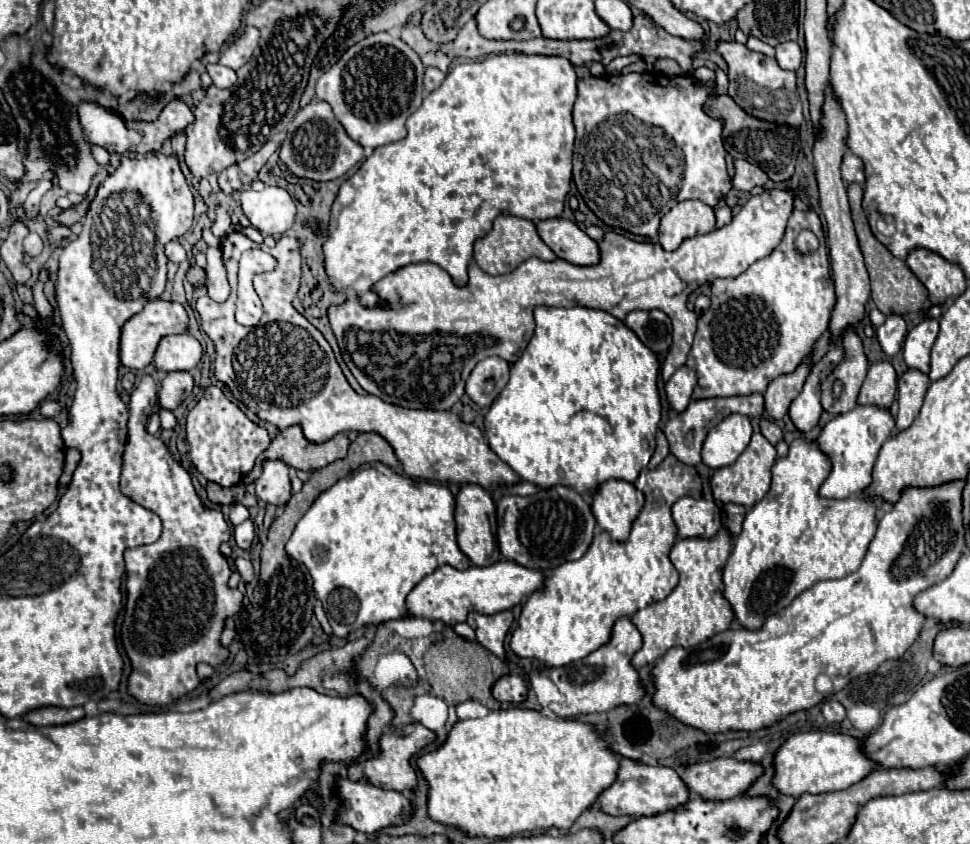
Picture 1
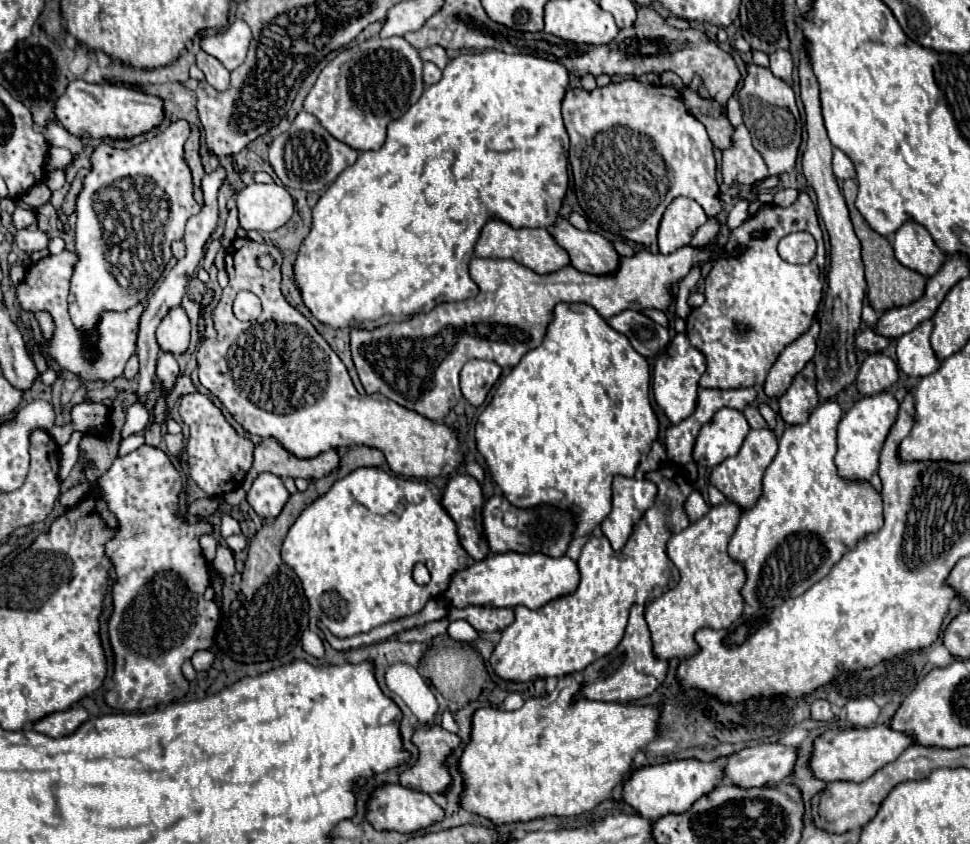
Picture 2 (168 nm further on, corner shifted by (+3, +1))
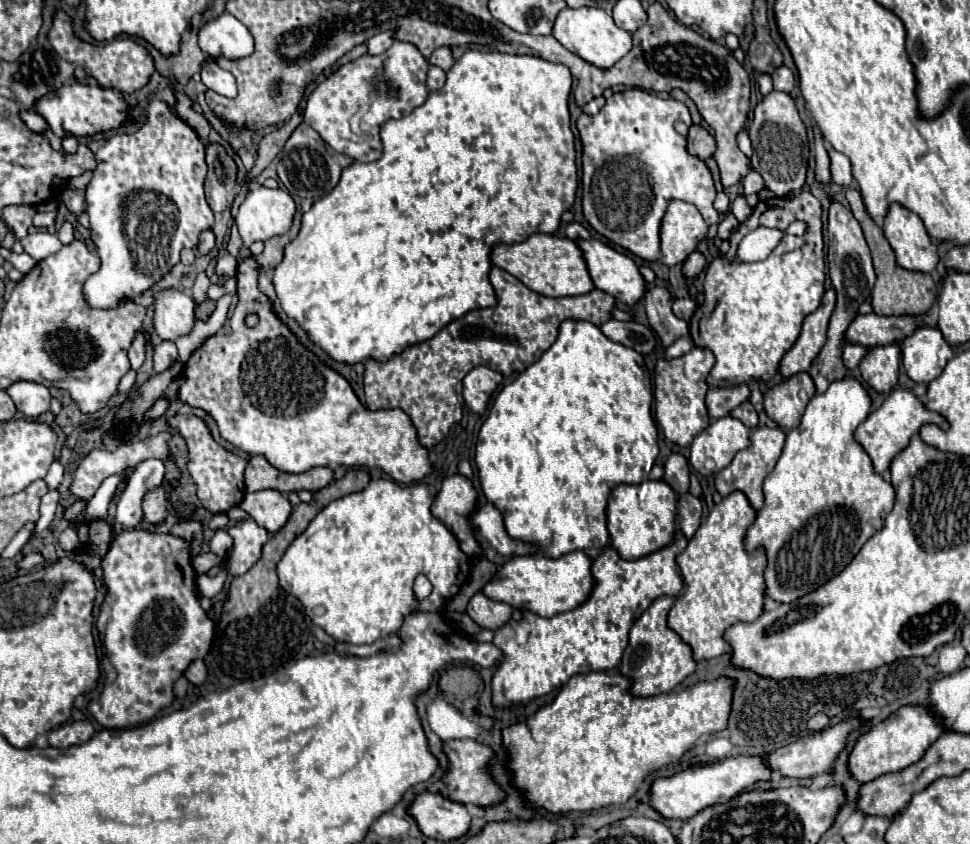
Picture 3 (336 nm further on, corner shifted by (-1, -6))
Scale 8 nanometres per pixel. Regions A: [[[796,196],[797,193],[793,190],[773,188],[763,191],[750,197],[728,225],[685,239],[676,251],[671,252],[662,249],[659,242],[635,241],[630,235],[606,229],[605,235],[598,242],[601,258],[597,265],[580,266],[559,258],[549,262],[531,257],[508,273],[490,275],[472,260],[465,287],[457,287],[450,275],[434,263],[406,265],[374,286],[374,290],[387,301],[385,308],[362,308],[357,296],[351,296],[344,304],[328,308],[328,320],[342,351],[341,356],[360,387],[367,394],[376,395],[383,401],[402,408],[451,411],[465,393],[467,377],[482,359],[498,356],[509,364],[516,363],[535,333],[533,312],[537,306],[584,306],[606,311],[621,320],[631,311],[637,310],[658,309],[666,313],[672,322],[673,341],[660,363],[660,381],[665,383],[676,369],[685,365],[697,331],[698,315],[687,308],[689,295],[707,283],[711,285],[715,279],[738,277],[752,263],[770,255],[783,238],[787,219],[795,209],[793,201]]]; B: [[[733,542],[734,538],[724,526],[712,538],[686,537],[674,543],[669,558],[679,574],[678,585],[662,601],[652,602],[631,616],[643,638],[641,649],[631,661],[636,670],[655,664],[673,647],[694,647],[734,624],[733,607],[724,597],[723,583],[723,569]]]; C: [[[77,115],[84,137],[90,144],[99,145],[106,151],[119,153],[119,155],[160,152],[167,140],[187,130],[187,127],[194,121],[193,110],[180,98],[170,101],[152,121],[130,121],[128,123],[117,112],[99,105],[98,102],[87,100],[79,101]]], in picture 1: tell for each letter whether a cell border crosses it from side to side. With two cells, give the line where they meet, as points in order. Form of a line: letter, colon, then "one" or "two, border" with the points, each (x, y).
A: one
B: one
C: one

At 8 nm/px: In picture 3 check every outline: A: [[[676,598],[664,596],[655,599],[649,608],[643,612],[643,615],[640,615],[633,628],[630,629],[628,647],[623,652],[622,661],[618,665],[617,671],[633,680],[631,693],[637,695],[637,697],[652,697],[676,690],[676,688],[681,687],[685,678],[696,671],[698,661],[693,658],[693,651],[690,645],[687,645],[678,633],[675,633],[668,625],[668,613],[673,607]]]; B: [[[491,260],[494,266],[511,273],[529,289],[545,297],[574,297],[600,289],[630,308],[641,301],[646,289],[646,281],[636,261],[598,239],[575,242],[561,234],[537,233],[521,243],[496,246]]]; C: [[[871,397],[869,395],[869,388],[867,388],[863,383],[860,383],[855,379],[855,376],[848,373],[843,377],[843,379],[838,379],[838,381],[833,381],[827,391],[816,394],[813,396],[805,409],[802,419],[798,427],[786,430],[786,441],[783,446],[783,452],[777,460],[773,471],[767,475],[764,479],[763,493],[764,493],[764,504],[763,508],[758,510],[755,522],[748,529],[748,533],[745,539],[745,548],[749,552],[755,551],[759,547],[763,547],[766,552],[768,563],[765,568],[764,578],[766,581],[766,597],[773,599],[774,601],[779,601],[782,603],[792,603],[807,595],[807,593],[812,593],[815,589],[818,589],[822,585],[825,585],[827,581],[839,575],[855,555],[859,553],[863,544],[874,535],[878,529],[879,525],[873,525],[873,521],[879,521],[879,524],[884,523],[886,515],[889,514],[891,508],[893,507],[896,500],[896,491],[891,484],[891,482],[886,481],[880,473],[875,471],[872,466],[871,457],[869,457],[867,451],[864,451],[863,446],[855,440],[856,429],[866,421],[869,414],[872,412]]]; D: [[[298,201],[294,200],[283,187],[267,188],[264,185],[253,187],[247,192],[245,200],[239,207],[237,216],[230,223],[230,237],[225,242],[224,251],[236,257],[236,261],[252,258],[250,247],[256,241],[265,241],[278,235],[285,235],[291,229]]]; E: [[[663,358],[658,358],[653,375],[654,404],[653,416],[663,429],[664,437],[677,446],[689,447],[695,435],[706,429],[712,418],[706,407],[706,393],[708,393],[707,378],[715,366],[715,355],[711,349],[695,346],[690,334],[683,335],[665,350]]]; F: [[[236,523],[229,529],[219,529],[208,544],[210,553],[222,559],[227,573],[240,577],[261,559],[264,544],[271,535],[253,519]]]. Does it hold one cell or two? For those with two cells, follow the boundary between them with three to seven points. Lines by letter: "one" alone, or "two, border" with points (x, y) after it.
A: one
B: two, border (578, 242), (577, 244), (586, 262), (588, 273), (596, 288)
C: one
D: two, border (232, 222), (238, 228), (242, 241), (236, 256)
E: two, border (694, 346), (675, 358), (663, 358)
F: two, border (226, 529), (226, 532), (232, 538), (232, 547), (223, 561)

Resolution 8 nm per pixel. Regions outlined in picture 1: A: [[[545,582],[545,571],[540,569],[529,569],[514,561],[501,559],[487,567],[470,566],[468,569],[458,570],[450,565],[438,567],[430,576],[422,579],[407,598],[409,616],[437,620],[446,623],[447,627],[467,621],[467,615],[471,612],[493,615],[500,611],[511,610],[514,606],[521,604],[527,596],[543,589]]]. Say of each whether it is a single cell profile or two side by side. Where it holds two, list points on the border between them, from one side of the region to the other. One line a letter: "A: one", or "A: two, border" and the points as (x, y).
A: one

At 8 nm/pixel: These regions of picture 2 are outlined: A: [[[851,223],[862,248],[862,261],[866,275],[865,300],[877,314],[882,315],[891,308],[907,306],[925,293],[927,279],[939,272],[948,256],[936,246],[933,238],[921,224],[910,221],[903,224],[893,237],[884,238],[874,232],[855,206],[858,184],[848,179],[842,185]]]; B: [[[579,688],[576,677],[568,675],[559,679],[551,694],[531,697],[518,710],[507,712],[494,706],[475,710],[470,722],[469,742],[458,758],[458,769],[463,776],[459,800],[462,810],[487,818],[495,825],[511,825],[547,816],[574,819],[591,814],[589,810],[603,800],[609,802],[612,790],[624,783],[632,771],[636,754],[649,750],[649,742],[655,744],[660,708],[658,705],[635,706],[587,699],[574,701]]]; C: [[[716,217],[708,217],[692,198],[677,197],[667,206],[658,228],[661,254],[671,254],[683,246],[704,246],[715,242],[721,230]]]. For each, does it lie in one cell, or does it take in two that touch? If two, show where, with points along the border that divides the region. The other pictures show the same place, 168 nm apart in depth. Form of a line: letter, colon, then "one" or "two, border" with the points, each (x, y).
A: two, border (890, 239), (894, 257), (902, 265), (918, 271), (926, 279)
B: one
C: two, border (708, 217), (696, 230), (690, 239), (690, 244)

